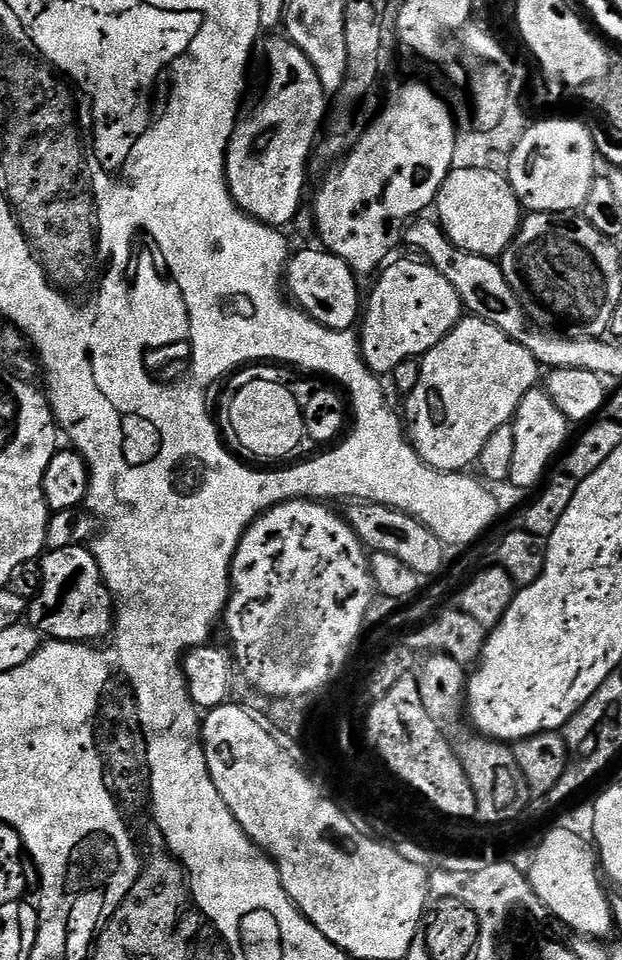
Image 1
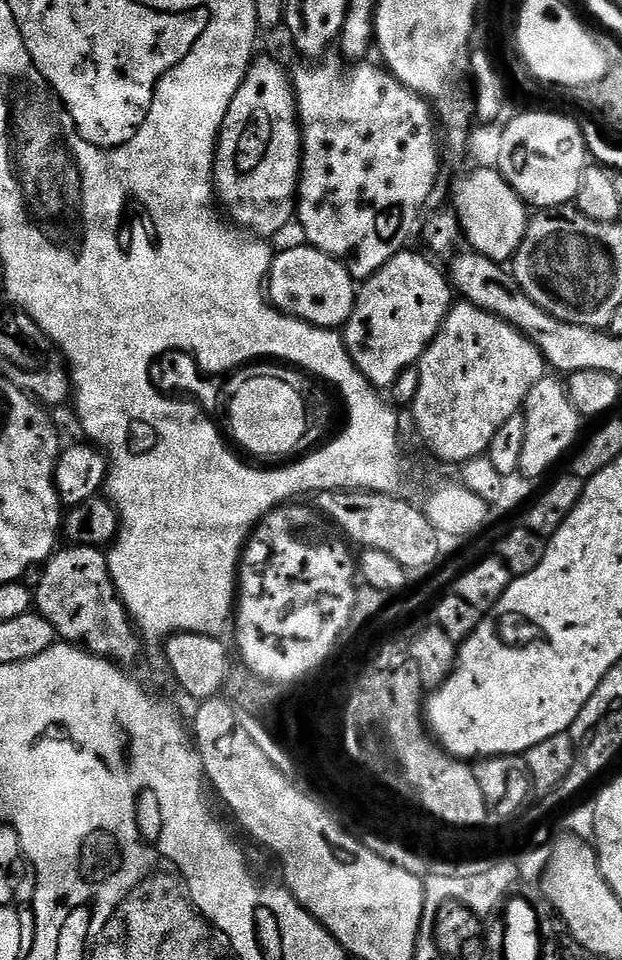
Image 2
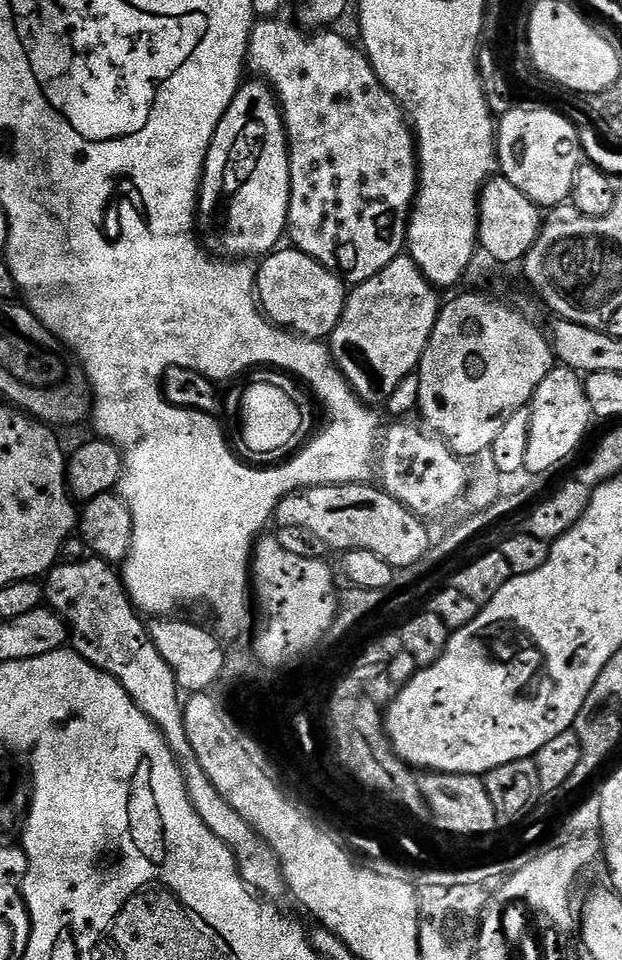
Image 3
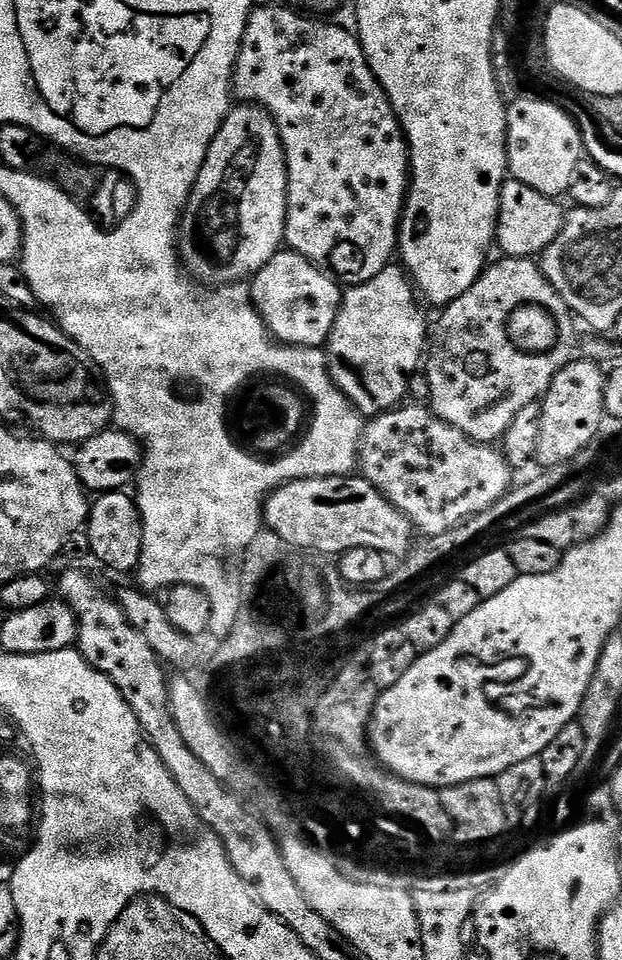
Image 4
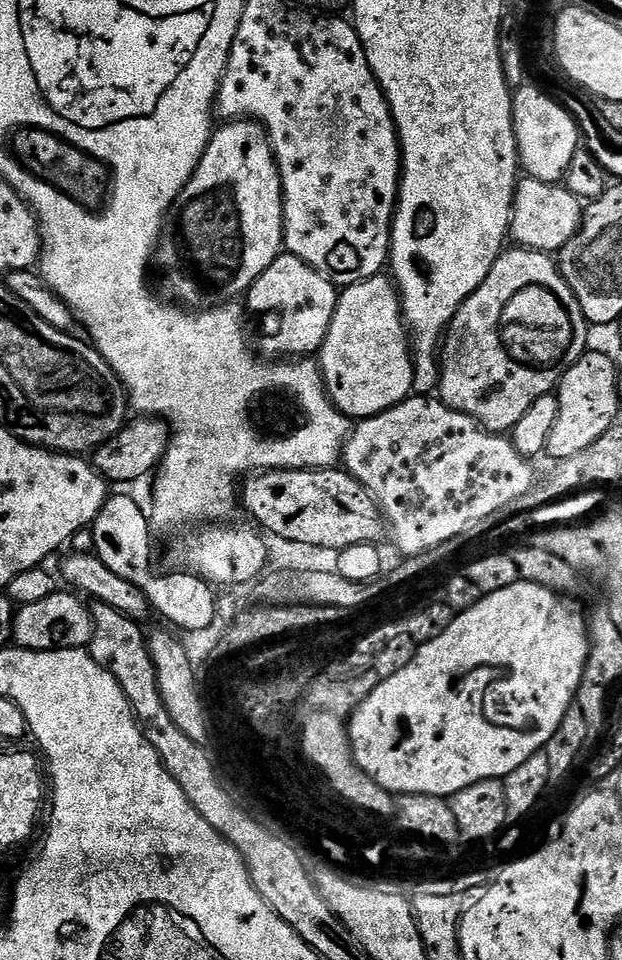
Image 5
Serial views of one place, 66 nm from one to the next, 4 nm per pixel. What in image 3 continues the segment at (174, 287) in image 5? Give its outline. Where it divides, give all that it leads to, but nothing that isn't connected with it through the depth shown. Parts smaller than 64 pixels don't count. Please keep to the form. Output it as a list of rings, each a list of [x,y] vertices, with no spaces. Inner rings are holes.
[[[263,82],[248,83],[241,83],[222,122],[218,122],[218,130],[214,130],[204,163],[204,177],[200,180],[198,228],[207,251],[220,258],[263,258],[281,243],[280,239],[285,239],[288,231],[290,158],[284,113],[280,111],[280,101],[273,89]]]

